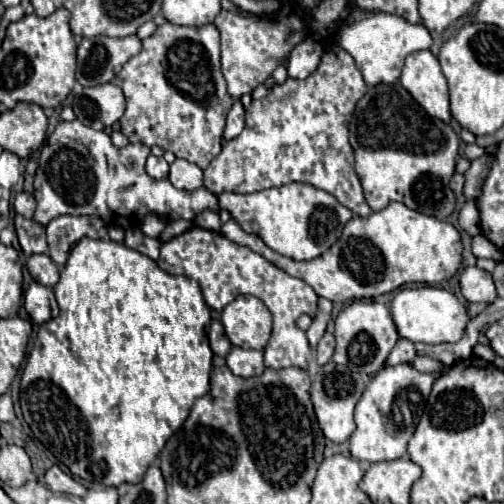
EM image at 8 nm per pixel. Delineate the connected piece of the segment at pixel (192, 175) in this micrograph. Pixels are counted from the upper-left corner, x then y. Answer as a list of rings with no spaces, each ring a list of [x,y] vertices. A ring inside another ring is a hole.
[[[176,158],[176,160],[170,164],[168,180],[170,180],[176,188],[196,190],[196,188],[202,186],[202,170],[200,170],[196,164],[188,162],[188,160]]]

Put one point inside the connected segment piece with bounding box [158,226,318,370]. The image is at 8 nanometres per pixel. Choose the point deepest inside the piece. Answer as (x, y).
(224, 270)

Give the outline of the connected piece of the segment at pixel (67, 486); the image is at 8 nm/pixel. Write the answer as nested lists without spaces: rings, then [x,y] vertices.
[[[52,466],[50,470],[46,470],[44,484],[52,492],[64,492],[64,494],[72,494],[72,496],[84,496],[86,494],[86,486],[76,482],[72,476],[64,474],[58,466]]]

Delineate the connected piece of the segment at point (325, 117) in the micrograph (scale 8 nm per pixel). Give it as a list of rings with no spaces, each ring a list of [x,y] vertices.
[[[330,36],[324,40],[324,54],[320,66],[306,80],[288,78],[284,84],[274,84],[264,100],[252,100],[250,108],[246,108],[246,128],[234,140],[222,144],[222,152],[208,164],[204,170],[204,186],[214,192],[236,192],[250,194],[260,192],[274,186],[284,186],[292,182],[312,184],[314,188],[326,190],[332,194],[342,206],[350,208],[356,216],[370,216],[372,210],[366,204],[360,178],[354,170],[354,152],[348,142],[348,122],[346,114],[352,114],[356,102],[368,92],[368,84],[362,80],[354,58],[340,46],[338,36]]]

